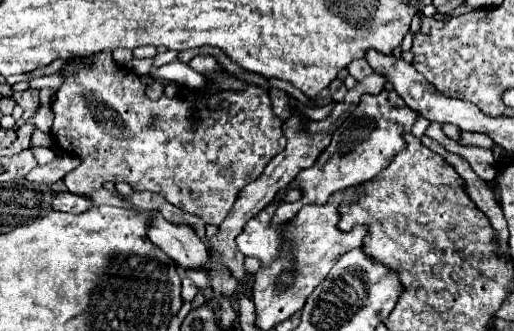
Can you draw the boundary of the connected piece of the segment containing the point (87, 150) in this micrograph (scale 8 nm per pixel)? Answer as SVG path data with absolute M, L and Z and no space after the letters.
M110 52L96 54L94 62L96 64L92 68L68 66L62 70L66 82L60 86L52 102L54 124L50 132L56 146L80 158L80 166L63 179L71 193L86 194L101 189L108 181L128 182L134 192L158 192L180 210L200 216L208 226L220 226L232 210L238 190L258 178L266 168L266 162L270 162L270 158L286 146L286 136L282 132L284 122L274 114L268 90L256 84L248 84L230 74L214 72L206 76L208 82L216 82L210 90L208 104L196 104L196 112L190 114L190 104L182 98L182 94L176 98L176 110L172 108L172 100L168 100L170 108L160 106L160 102L152 102L138 76L134 82L132 76L126 78L120 74L120 68L112 60Z

